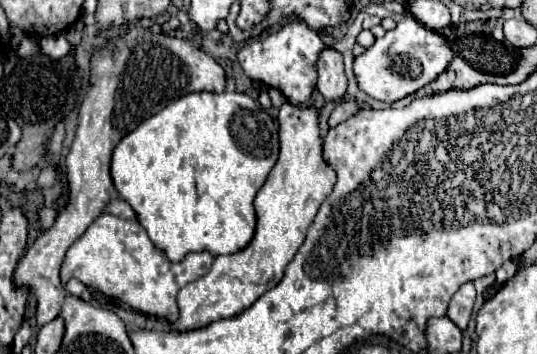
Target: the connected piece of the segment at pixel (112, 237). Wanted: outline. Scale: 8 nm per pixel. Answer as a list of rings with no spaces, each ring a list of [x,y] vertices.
[[[105,212],[95,218],[87,232],[69,248],[61,266],[61,280],[65,284],[69,278],[75,276],[85,286],[97,288],[105,296],[129,304],[133,310],[165,318],[167,322],[175,322],[179,318],[175,300],[177,292],[185,284],[205,276],[211,264],[213,256],[209,252],[193,252],[187,254],[181,262],[171,262],[167,260],[167,256],[163,256],[159,248],[155,248],[141,224]]]

